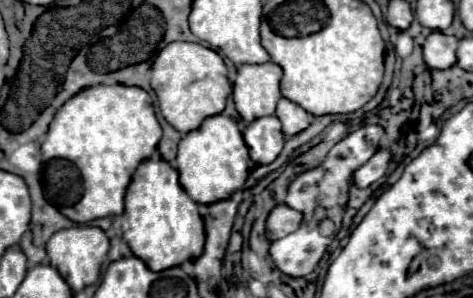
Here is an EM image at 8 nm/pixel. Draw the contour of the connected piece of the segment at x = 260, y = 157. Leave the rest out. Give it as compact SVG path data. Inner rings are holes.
M265 116L251 122L243 132L249 156L255 164L271 164L283 150L285 136L277 116Z

